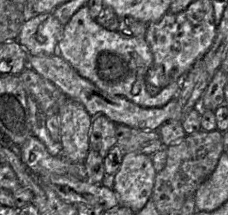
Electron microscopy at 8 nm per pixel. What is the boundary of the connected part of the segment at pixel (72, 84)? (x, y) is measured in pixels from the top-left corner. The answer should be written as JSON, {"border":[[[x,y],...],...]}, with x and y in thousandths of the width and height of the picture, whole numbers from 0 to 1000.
{"border":[[[118,251],[114,316],[154,330],[237,391],[303,460],[355,484],[399,544],[456,540],[509,581],[544,581],[605,605],[689,609],[719,572],[746,558],[750,526],[772,493],[768,456],[715,498],[632,502],[579,479],[544,451],[474,442],[404,381],[355,358],[294,284],[254,256],[145,260]]]}

